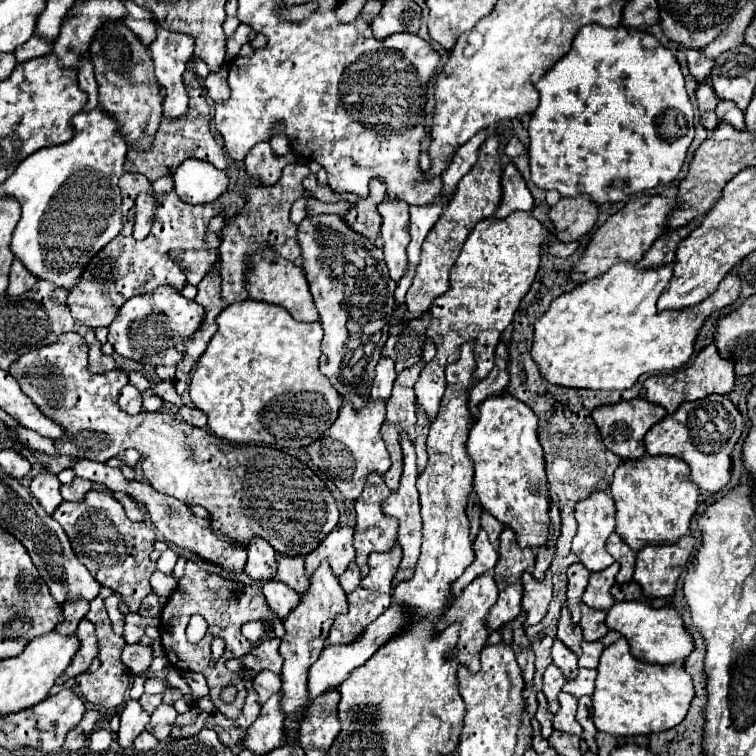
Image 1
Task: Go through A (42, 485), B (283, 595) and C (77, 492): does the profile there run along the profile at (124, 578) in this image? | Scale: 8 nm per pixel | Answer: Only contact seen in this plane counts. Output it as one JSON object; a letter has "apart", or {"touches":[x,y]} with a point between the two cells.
{"A":{"touches":[56,508]},"B":"apart","C":{"touches":[78,500]}}

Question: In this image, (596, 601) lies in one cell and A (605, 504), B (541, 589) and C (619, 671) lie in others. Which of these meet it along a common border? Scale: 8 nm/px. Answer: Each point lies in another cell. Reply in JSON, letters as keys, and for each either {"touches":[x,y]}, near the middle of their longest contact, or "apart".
{"A":{"touches":[603,568]},"B":"apart","C":"apart"}

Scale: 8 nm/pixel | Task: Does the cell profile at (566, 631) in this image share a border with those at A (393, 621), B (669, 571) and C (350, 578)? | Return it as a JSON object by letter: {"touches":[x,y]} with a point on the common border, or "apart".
{"A":"apart","B":"apart","C":"apart"}

